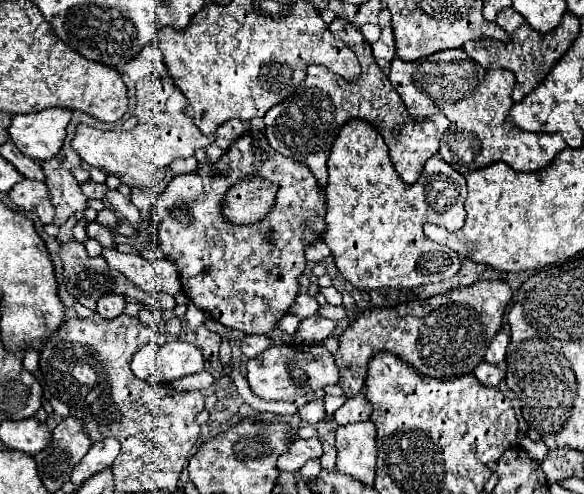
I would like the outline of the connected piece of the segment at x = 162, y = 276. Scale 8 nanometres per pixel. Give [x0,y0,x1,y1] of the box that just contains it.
[102,250,180,294]

